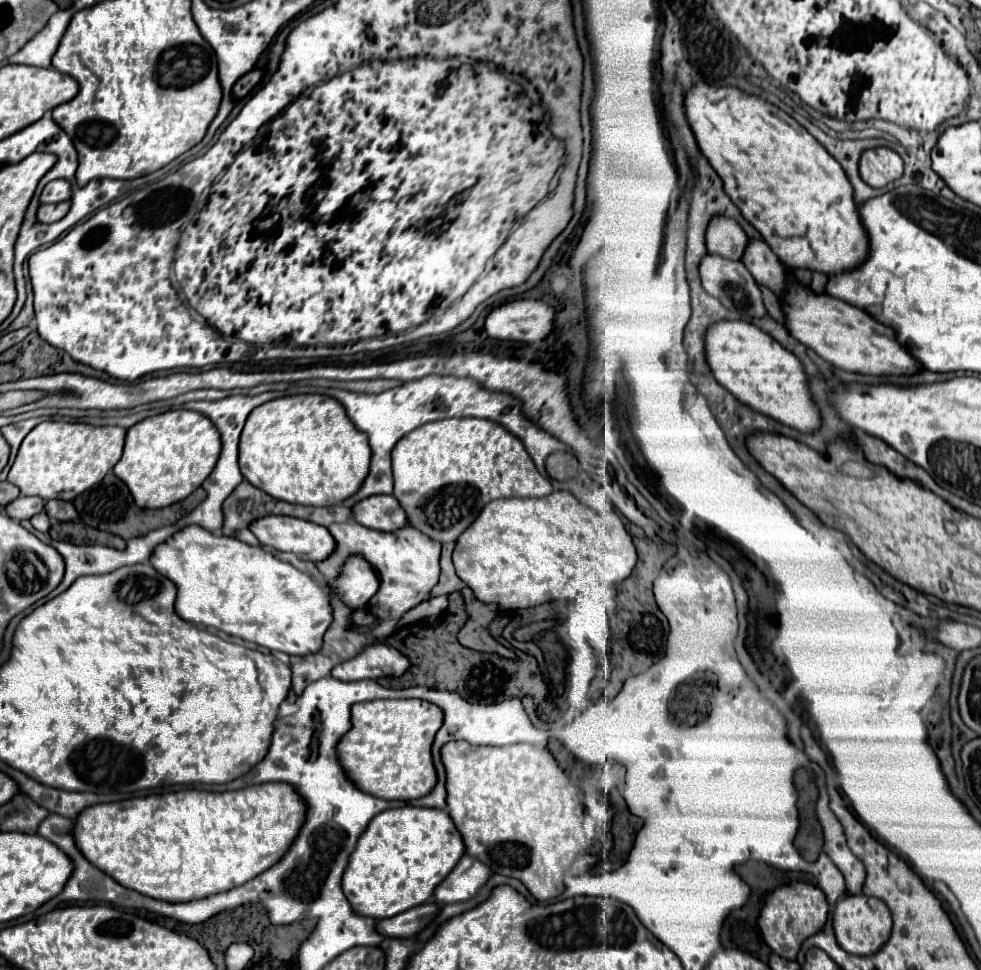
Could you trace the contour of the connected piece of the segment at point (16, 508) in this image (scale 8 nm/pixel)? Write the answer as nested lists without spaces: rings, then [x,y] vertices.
[[[19,496],[17,500],[13,500],[9,506],[5,506],[5,512],[13,518],[13,520],[25,520],[25,518],[31,518],[33,514],[39,514],[43,510],[43,504],[45,500],[33,496]]]

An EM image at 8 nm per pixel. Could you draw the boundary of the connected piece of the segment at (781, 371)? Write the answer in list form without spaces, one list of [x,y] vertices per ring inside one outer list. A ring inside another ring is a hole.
[[[721,320],[705,332],[705,360],[715,380],[739,402],[801,432],[819,428],[819,410],[811,402],[805,370],[795,354],[745,320]]]

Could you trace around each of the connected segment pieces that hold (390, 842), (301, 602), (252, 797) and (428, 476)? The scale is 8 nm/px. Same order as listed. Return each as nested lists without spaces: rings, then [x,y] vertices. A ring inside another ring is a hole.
[[[391,808],[377,814],[357,840],[343,872],[343,894],[359,916],[391,918],[431,900],[435,886],[453,870],[465,846],[447,810]]]
[[[185,526],[153,550],[149,564],[177,586],[175,612],[185,622],[211,626],[285,654],[305,656],[321,650],[323,634],[331,624],[331,604],[327,590],[319,582],[313,582],[305,572],[299,572],[291,564],[277,560],[261,546],[249,546],[229,536],[215,536],[205,532],[201,526]]]
[[[277,782],[233,792],[179,790],[89,806],[85,814],[75,818],[77,834],[73,836],[81,854],[85,854],[93,866],[111,874],[111,878],[121,886],[163,902],[189,902],[217,892],[227,892],[271,868],[289,850],[303,818],[305,804],[299,794],[295,794],[291,786]]]
[[[445,418],[423,424],[403,436],[391,452],[393,458],[393,496],[401,502],[401,508],[407,514],[407,524],[421,530],[425,536],[433,538],[439,544],[455,542],[457,536],[479,516],[481,508],[497,498],[517,496],[547,496],[553,488],[547,478],[543,478],[525,446],[517,436],[501,428],[491,420],[479,418]]]

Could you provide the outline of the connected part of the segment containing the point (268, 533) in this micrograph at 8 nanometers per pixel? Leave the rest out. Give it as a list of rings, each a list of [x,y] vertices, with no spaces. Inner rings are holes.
[[[265,516],[249,524],[249,530],[263,546],[279,552],[293,552],[301,560],[319,562],[333,552],[333,536],[327,528],[291,518],[291,516]]]

